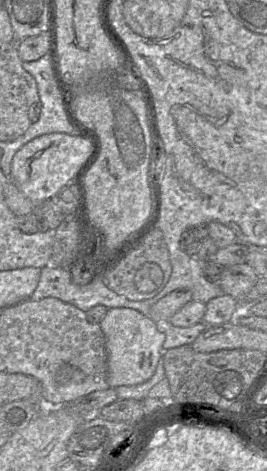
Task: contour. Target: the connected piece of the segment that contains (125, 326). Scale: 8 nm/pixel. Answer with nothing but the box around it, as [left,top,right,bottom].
[99,307,165,387]

